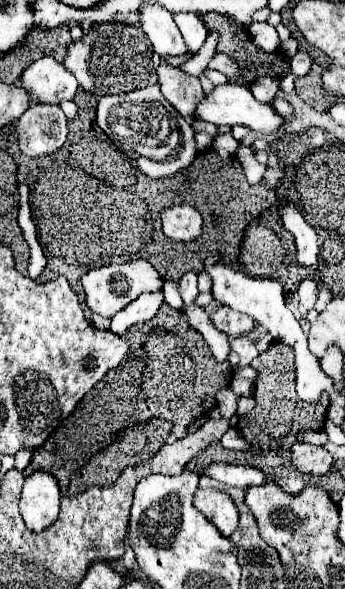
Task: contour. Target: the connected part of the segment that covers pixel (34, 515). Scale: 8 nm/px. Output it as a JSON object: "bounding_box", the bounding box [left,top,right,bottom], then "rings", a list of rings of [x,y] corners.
{"bounding_box":[20,473,60,533],"rings":[[[32,473],[24,481],[20,495],[20,515],[34,533],[50,527],[60,509],[60,489],[50,473]]]}

